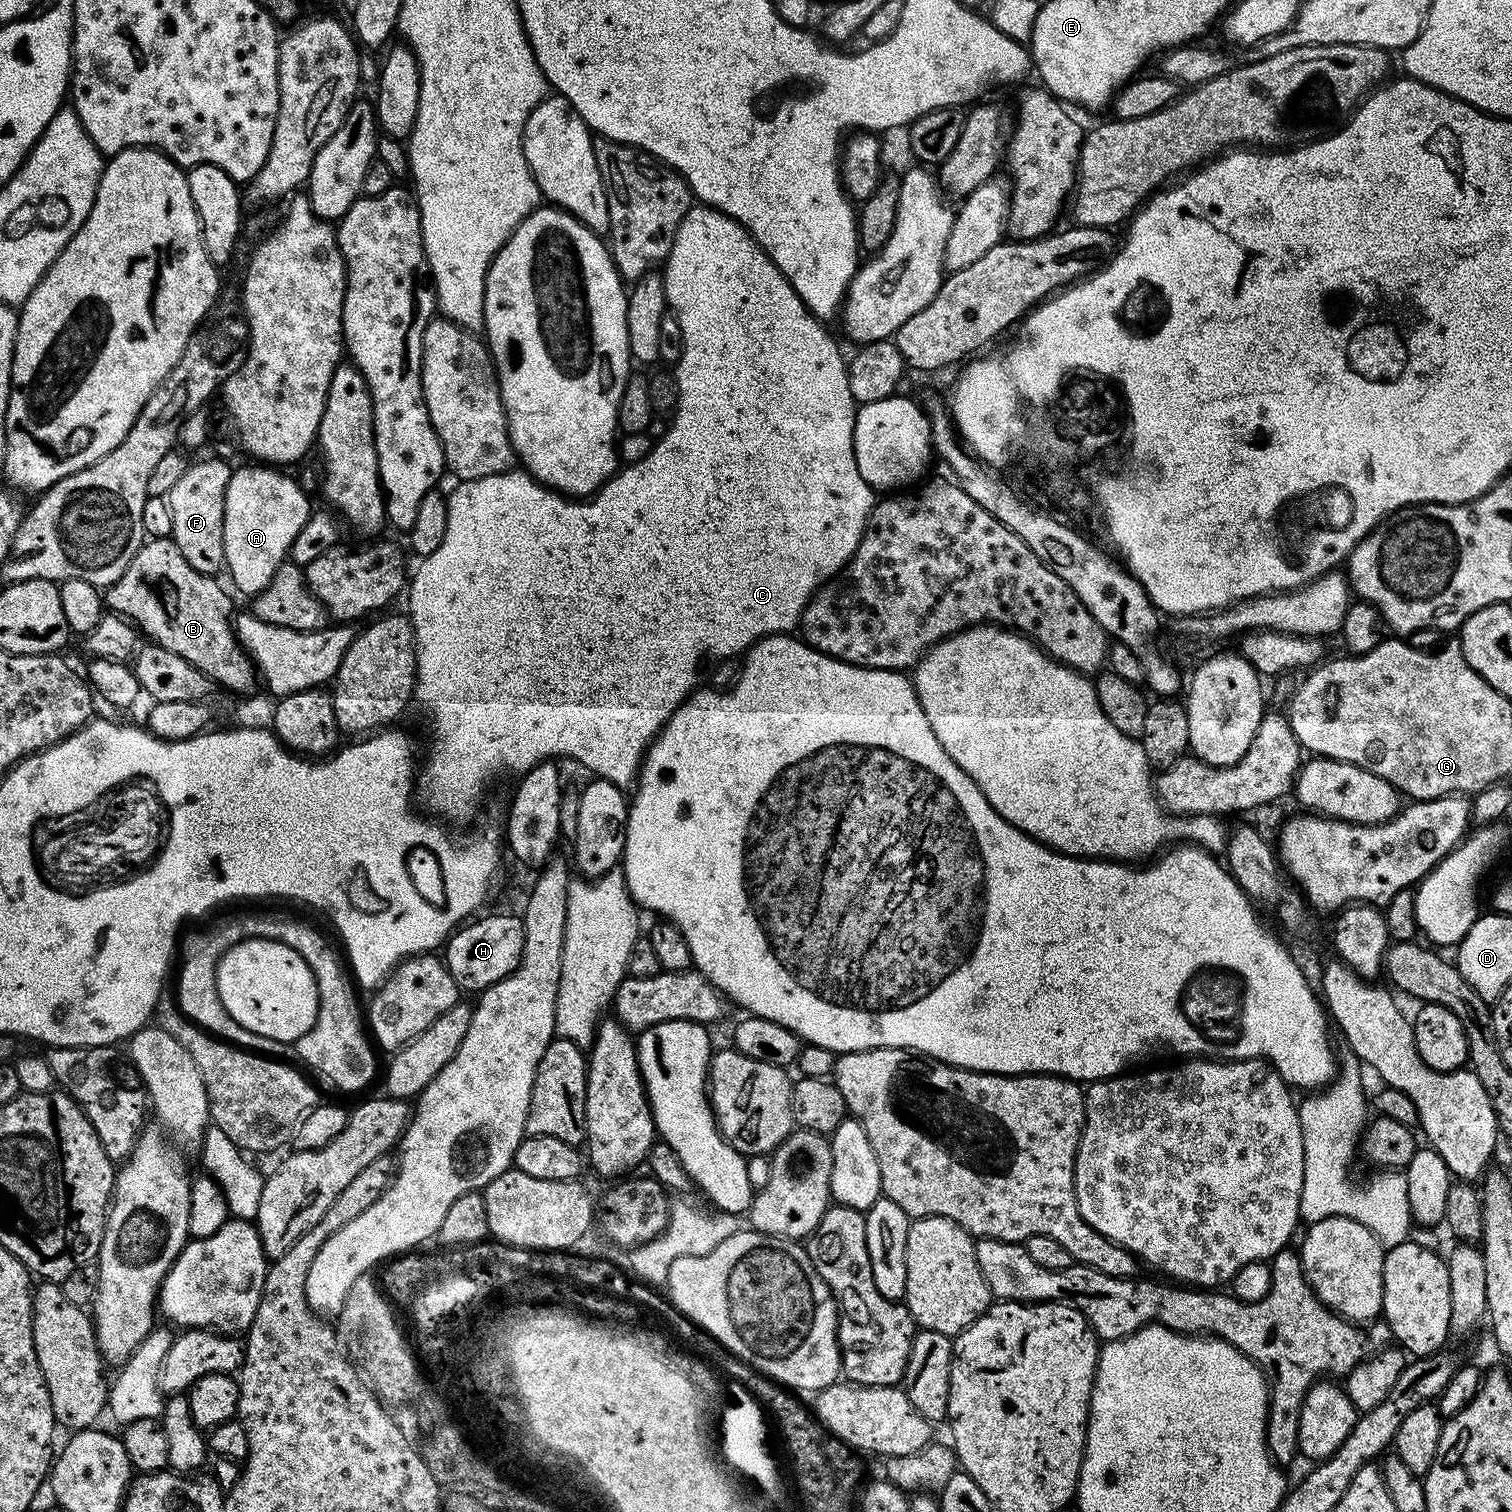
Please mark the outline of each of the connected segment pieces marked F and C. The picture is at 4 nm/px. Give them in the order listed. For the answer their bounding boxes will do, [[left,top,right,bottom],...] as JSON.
[[167,458,233,576],[406,206,874,820]]

